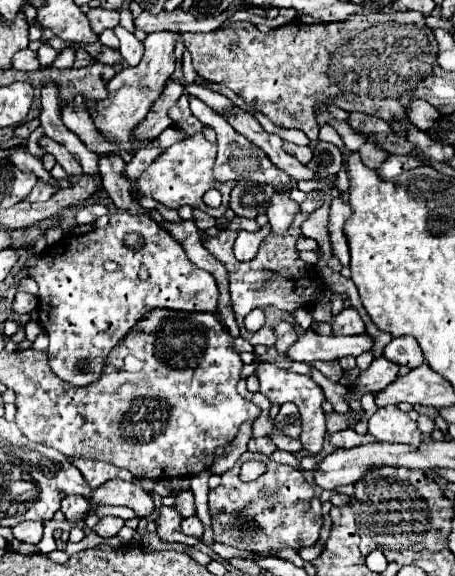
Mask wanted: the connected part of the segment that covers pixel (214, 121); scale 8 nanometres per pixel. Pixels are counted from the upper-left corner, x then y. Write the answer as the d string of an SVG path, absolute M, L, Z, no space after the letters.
M190 97L190 109L192 109L192 115L194 115L196 119L200 119L200 121L206 123L206 125L210 125L210 127L216 131L216 135L218 135L218 159L216 159L216 165L214 165L214 177L216 177L218 181L230 181L230 179L236 179L236 181L246 179L246 181L248 181L250 177L258 177L262 183L266 183L266 185L270 185L272 189L276 189L276 193L280 193L280 195L290 193L292 179L290 179L282 169L278 169L278 167L268 159L268 155L266 155L260 147L256 147L256 145L254 145L252 141L248 141L244 135L236 133L224 117L220 117L218 113L214 113L214 111L212 111L208 105L204 105L200 99L192 99L192 97Z

